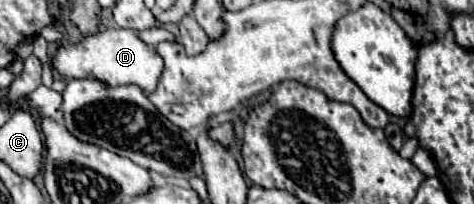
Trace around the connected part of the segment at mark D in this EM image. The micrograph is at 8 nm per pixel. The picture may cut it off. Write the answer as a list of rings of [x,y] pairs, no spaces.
[[[105,28],[95,34],[83,36],[75,44],[69,44],[69,46],[59,44],[49,64],[67,80],[95,76],[97,80],[103,80],[105,84],[111,84],[111,86],[137,84],[147,92],[155,88],[163,70],[163,60],[157,56],[157,52],[151,46],[143,44],[133,30],[125,30],[125,28]]]

